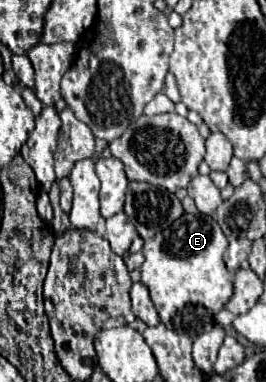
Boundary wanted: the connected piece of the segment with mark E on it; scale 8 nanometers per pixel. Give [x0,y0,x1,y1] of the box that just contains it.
[141,214,233,338]

